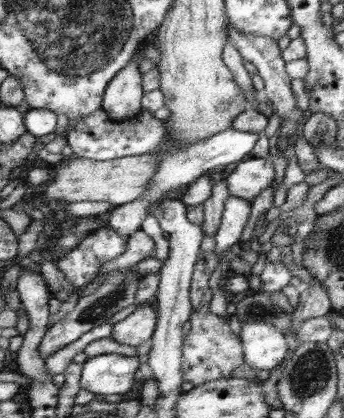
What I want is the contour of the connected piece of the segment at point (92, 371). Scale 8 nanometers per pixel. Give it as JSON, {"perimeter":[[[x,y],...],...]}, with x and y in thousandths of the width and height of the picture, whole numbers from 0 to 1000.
{"perimeter":[[[297,847],[241,866],[233,928],[267,943],[384,940],[390,895],[401,885],[401,854],[355,847]]]}

